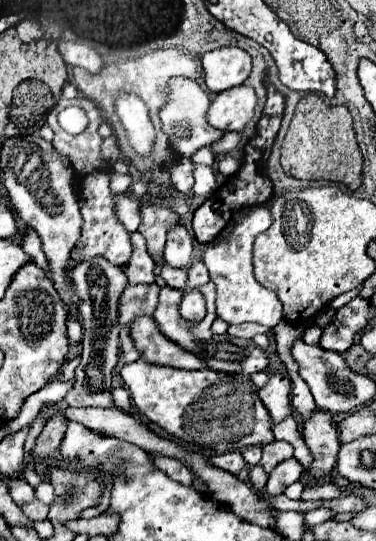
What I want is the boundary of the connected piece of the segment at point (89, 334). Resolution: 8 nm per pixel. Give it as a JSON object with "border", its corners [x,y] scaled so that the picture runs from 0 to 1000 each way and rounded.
{"border":[[[239,481],[213,484],[197,503],[191,518],[213,540],[213,588],[223,603],[218,625],[218,669],[202,680],[202,710],[170,736],[186,750],[250,750],[250,754],[293,754],[303,750],[298,739],[298,684],[314,673],[319,658],[319,599],[314,599],[314,551],[324,547],[330,532],[340,529],[340,514],[324,495],[287,488],[282,481]]]}

